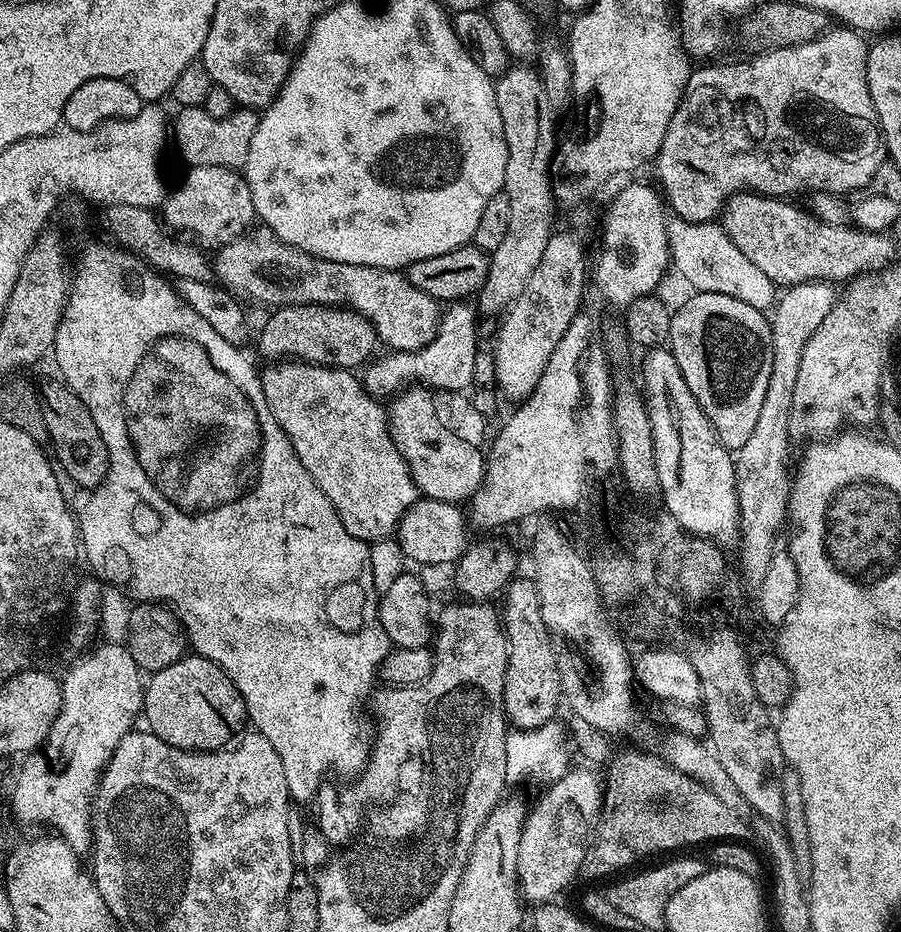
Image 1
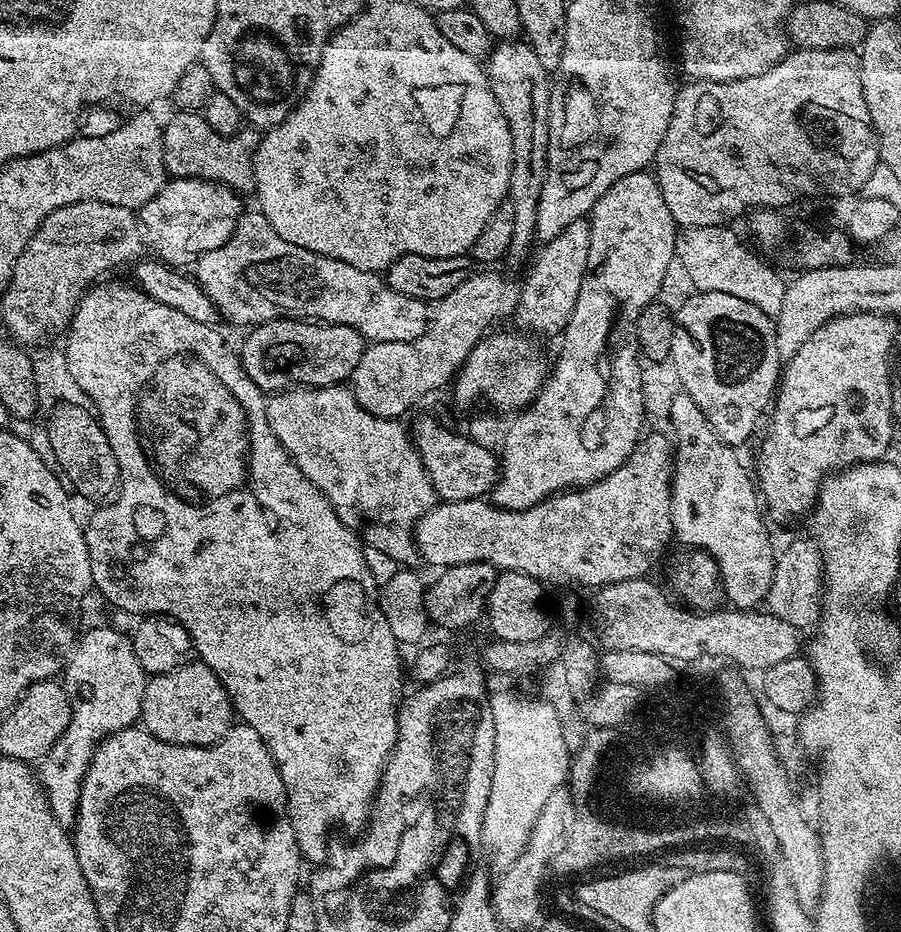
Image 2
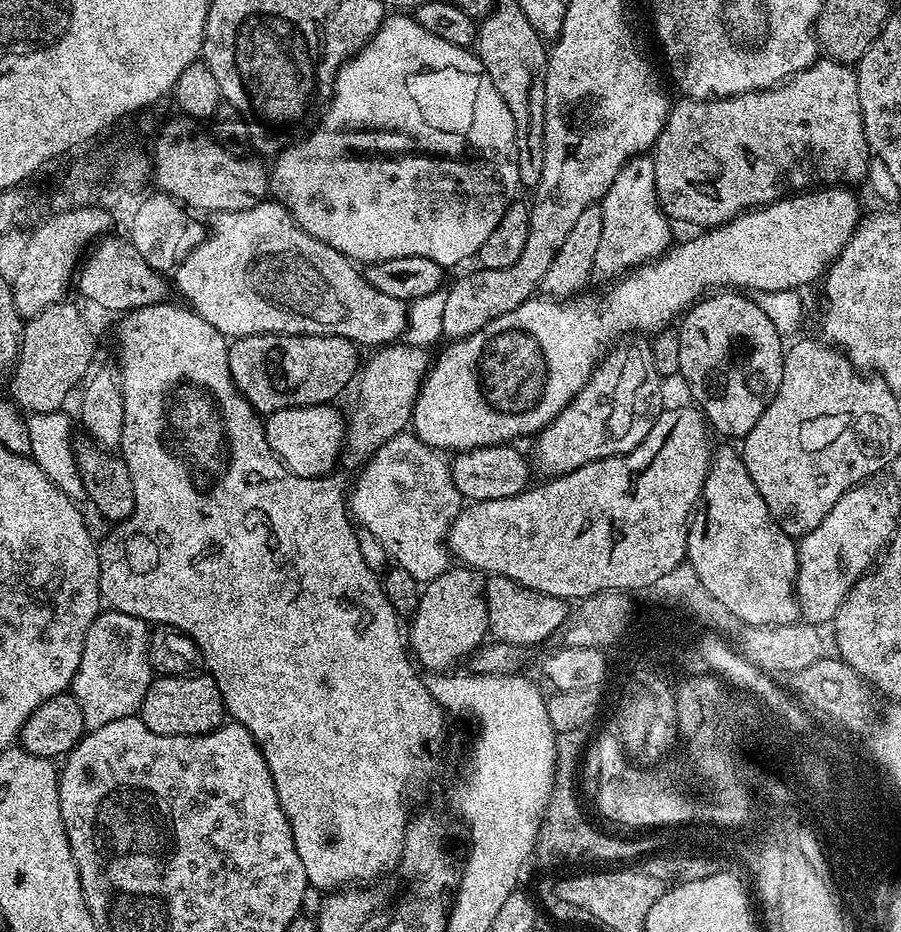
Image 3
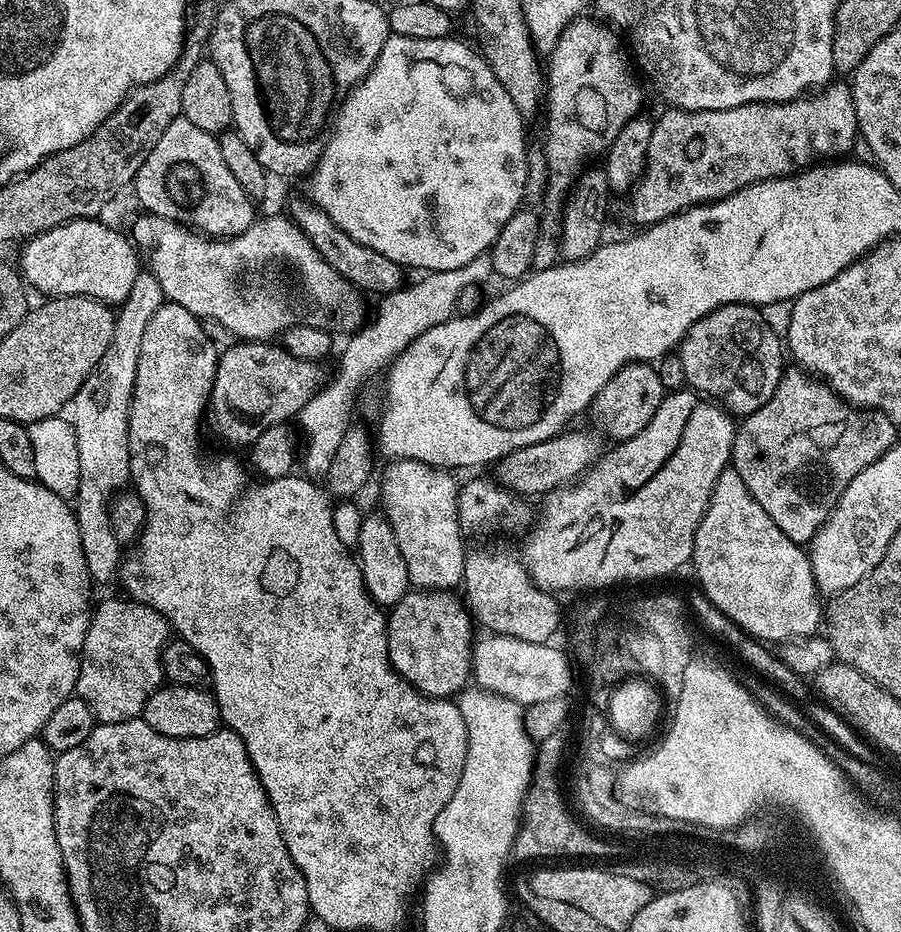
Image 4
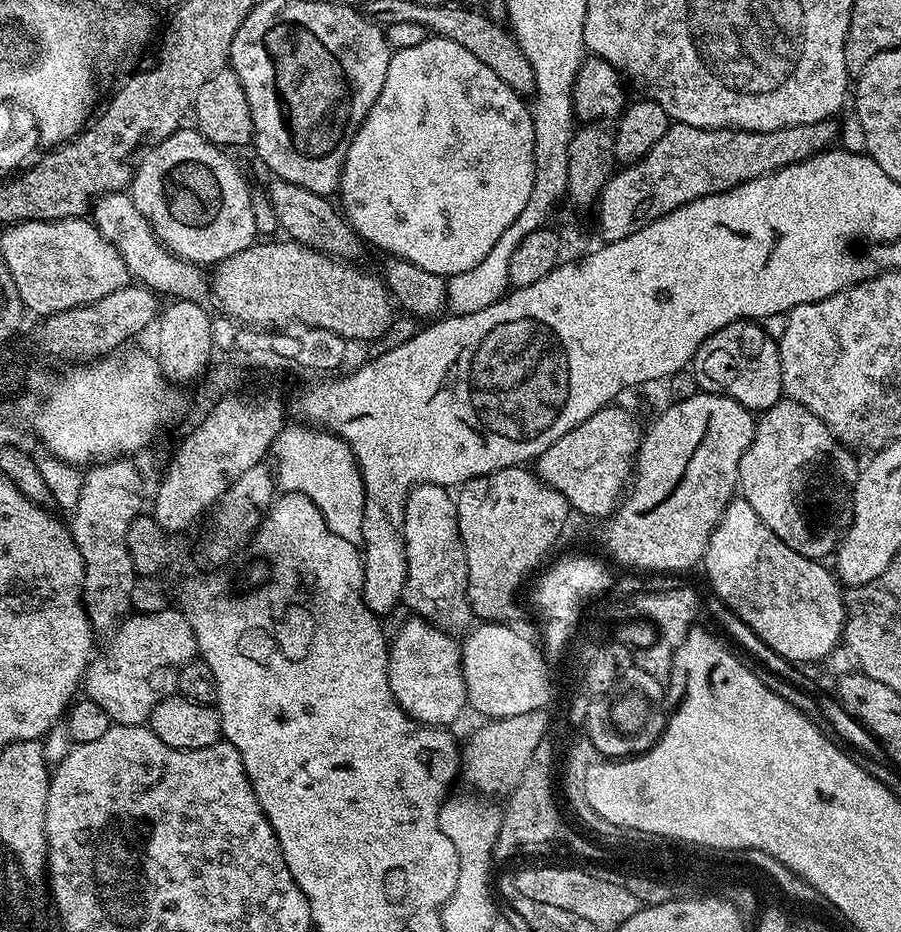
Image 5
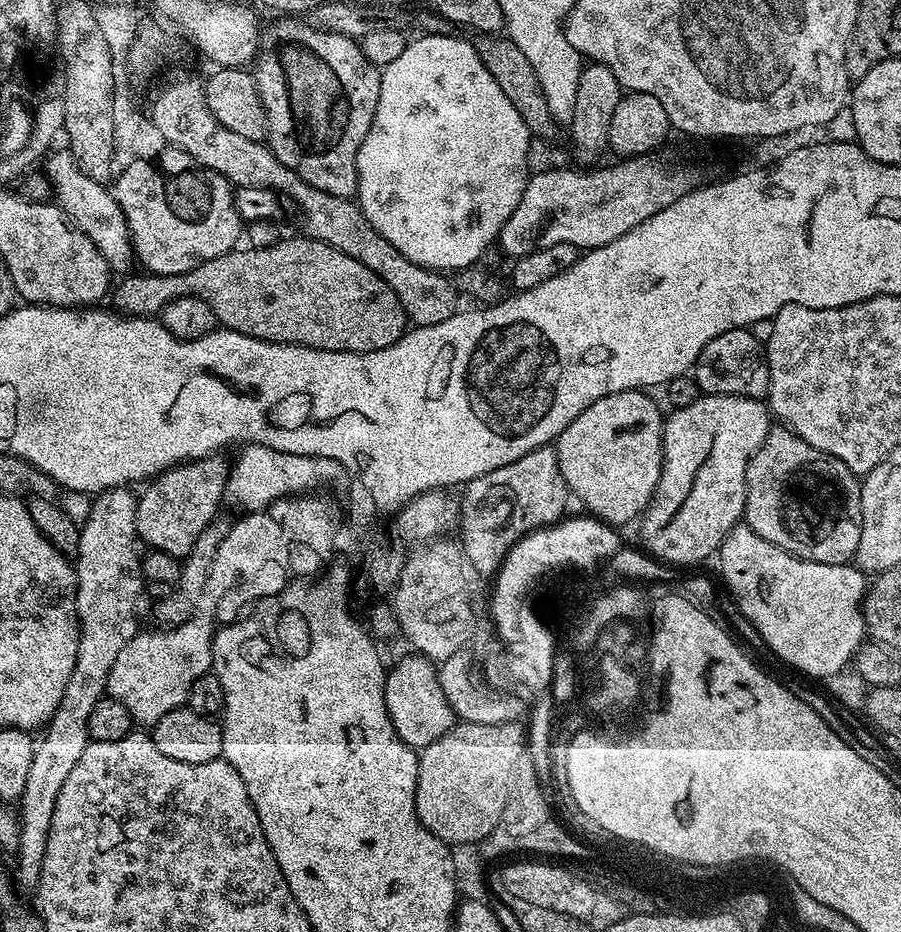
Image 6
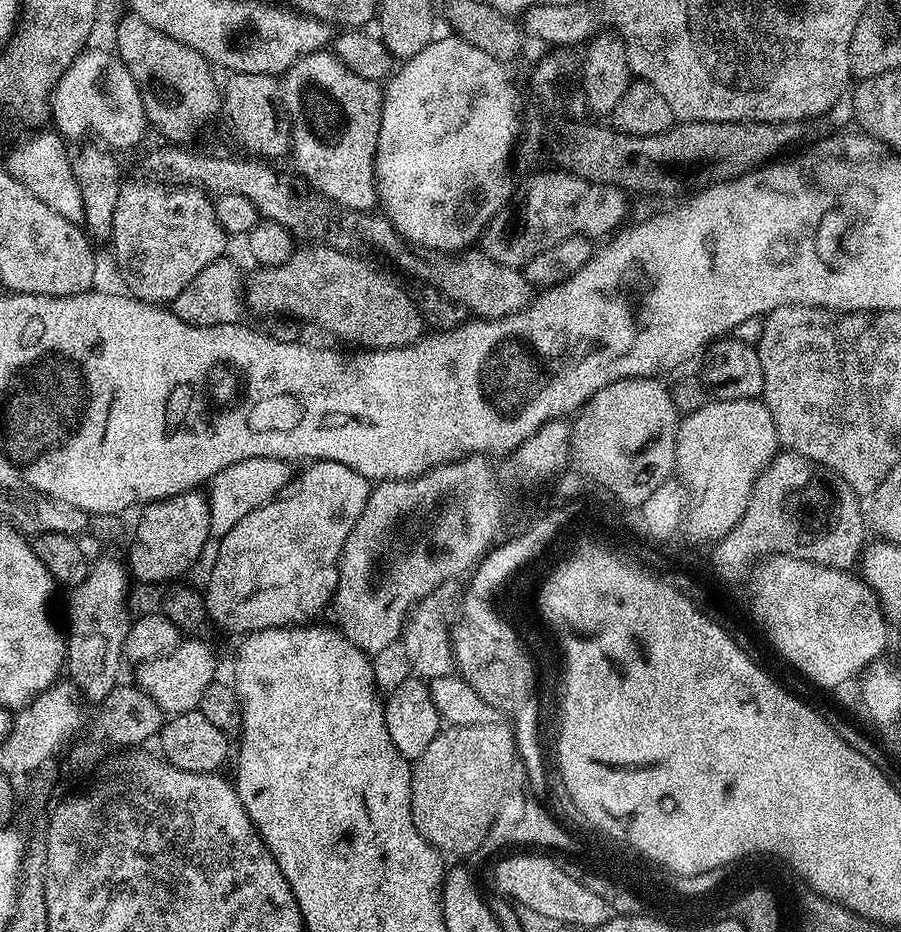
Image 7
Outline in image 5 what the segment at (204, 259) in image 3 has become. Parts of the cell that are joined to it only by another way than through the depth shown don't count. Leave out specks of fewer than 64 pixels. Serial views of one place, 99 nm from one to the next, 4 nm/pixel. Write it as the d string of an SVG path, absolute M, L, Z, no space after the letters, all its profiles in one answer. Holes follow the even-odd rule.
M127 191L107 192L105 196L97 196L90 209L90 219L102 234L102 238L106 238L106 242L112 244L118 254L122 254L122 262L126 262L126 270L133 281L164 298L197 302L209 299L210 280L205 269L169 252L156 237L150 222L146 222L138 206L134 206Z

